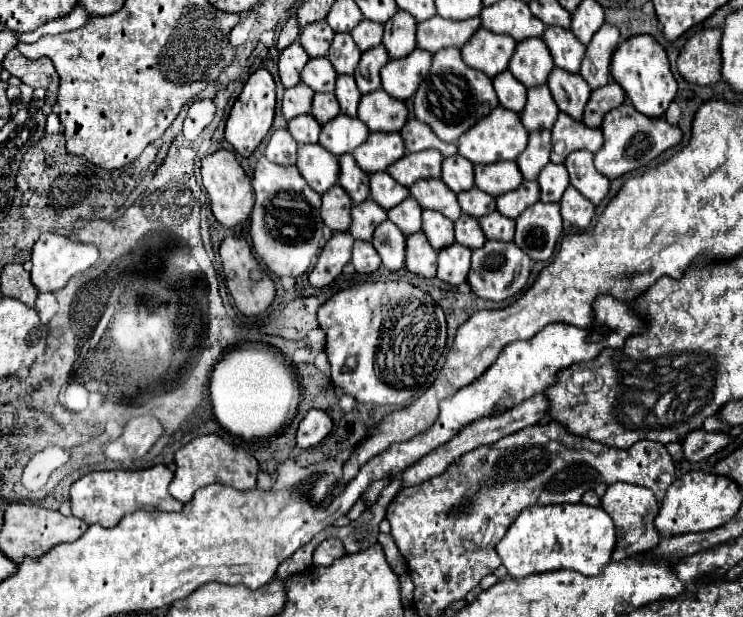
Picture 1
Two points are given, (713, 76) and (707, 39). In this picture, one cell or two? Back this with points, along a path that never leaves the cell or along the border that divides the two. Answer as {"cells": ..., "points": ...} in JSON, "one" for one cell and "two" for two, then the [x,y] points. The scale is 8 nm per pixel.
{"cells":"one","points":[[715,57]]}

